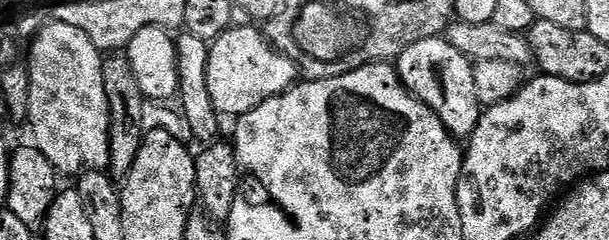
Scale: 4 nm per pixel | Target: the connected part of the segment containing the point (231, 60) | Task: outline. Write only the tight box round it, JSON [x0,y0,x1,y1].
[207,26,298,118]

